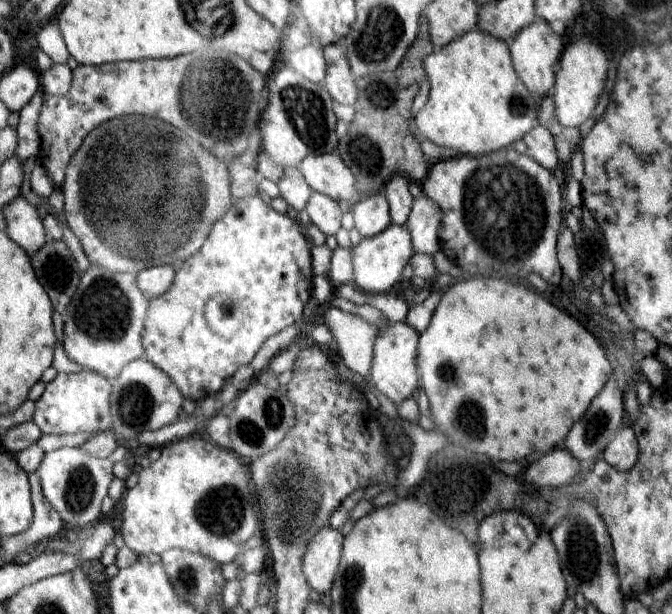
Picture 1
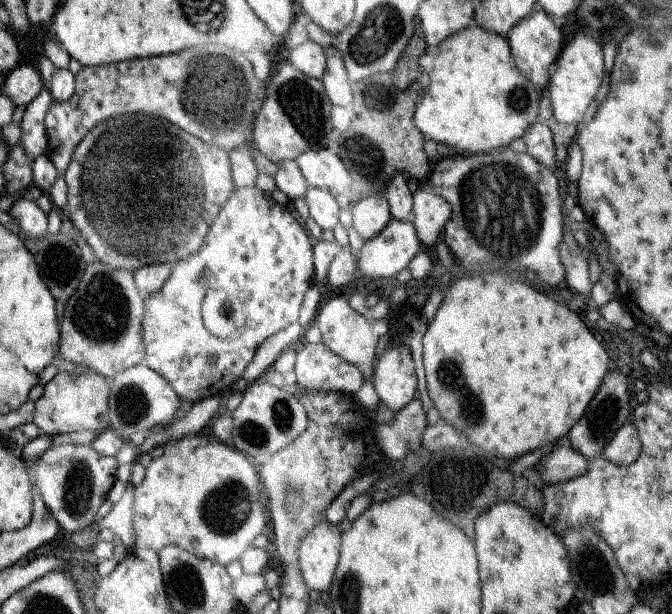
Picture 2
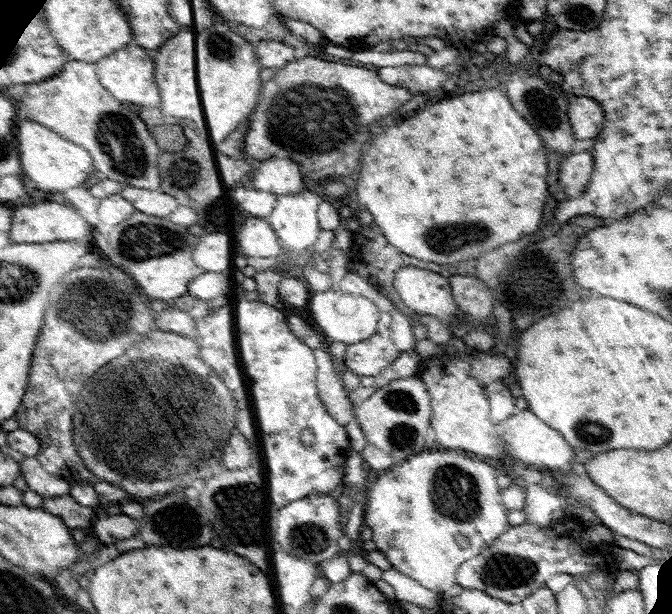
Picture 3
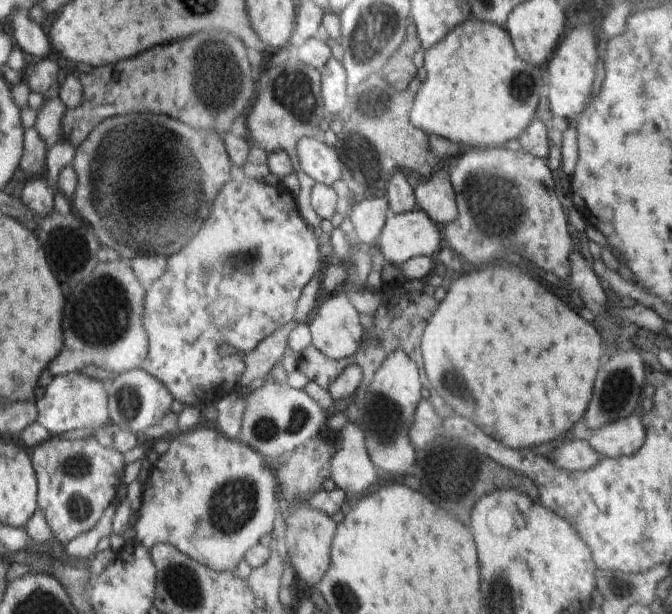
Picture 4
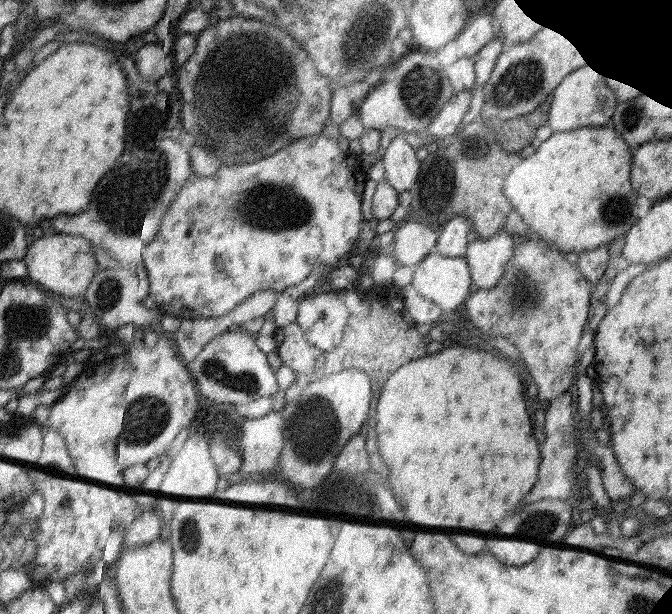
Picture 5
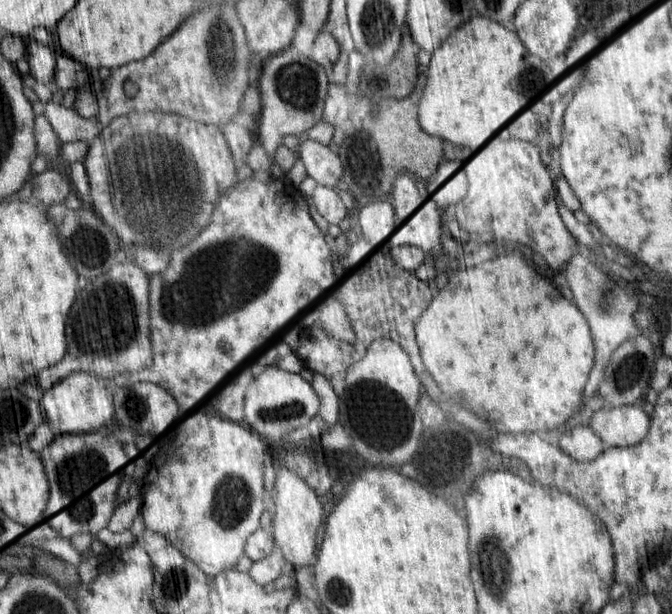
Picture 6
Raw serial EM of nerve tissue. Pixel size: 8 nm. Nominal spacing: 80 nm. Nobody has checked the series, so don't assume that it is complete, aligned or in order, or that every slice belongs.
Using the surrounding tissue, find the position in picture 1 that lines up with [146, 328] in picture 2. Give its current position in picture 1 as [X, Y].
[146, 328]

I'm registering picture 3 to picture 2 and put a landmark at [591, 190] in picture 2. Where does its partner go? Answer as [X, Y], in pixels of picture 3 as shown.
[343, 28]

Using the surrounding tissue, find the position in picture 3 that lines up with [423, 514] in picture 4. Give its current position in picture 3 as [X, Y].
[553, 327]

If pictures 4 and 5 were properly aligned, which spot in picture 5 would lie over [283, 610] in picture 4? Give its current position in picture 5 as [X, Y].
[131, 511]

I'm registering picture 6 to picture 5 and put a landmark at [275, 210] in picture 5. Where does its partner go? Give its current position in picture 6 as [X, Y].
[244, 275]

